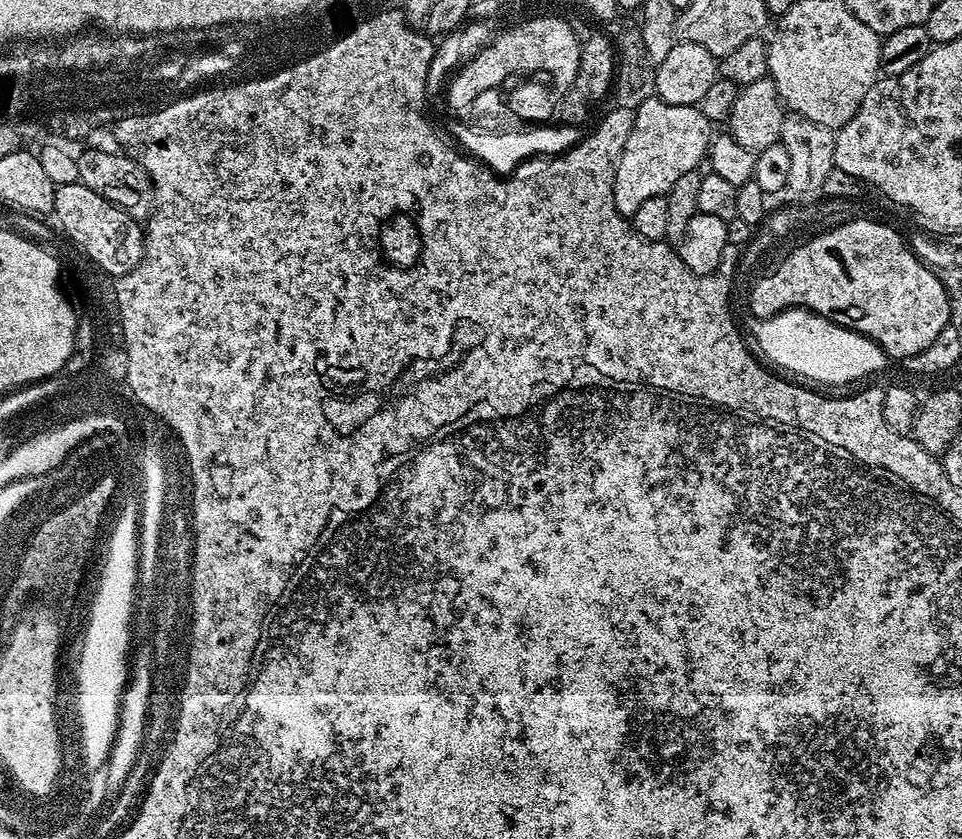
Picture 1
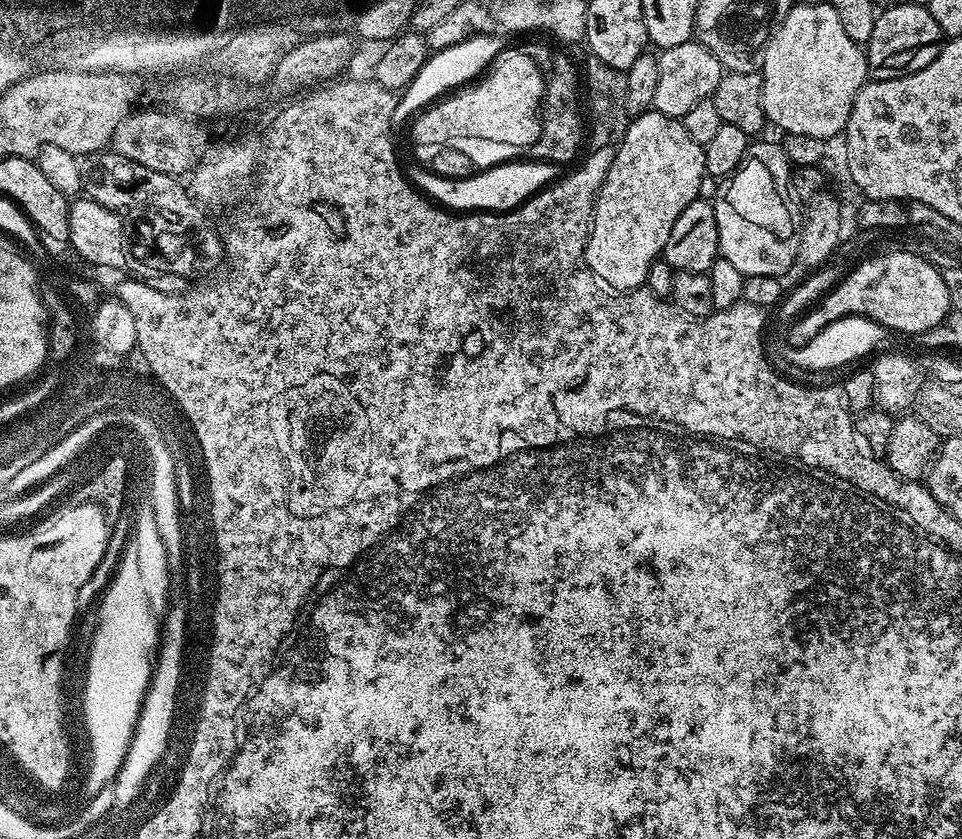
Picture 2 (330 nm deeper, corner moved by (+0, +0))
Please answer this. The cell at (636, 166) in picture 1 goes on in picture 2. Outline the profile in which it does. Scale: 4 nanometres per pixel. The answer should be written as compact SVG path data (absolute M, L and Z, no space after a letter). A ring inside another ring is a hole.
M655 110L635 117L615 149L614 162L610 162L610 170L596 191L596 205L584 247L584 263L601 285L623 294L647 285L650 266L661 259L666 238L670 238L674 222L678 222L678 214L682 214L682 210L701 195L700 183L706 180L706 173L704 145L694 142L694 138L686 134L680 120Z

